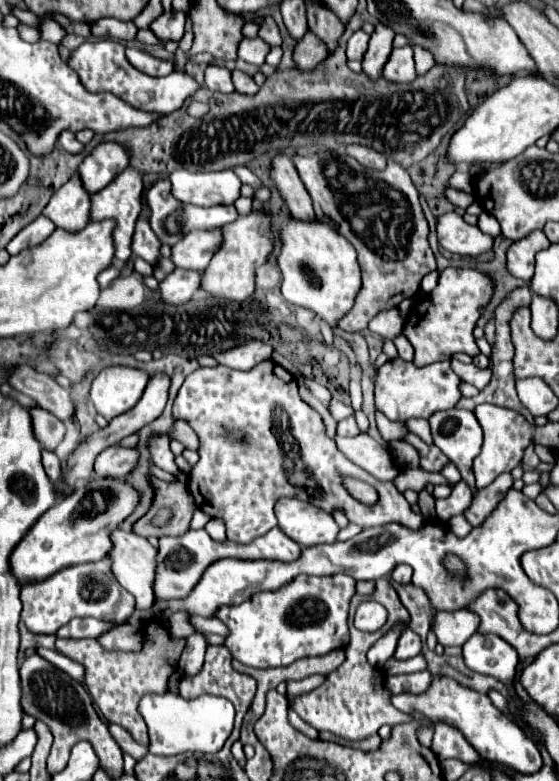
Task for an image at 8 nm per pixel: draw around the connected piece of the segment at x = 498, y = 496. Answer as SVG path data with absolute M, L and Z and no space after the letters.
M509 473L499 475L491 485L487 485L487 489L475 489L473 493L473 501L471 505L463 511L465 519L477 527L483 523L483 519L497 507L497 503L505 497L507 489L513 485L513 477Z

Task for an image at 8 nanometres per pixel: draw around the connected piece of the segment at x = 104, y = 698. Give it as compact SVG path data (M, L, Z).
M159 621L151 623L153 629L145 629L145 645L141 651L105 651L95 639L83 639L83 641L71 641L71 639L57 639L57 651L71 657L73 661L79 661L85 669L85 687L91 693L93 701L105 709L101 709L103 717L109 723L117 723L123 729L127 729L135 741L141 745L149 745L147 727L143 717L139 715L139 701L143 693L165 693L167 681L175 673L177 659L185 647L185 639L177 639L169 633L167 627L163 627Z

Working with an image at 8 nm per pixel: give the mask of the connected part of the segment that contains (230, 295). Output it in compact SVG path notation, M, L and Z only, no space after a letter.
M251 213L249 217L239 217L237 221L221 227L221 245L215 251L209 267L201 273L201 289L209 297L229 299L229 301L245 301L253 295L255 289L255 269L265 263L269 253L273 251L271 239L267 235L259 235L259 227L263 223L261 215Z

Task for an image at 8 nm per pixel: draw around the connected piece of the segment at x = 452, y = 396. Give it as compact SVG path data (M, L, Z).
M401 357L387 361L377 371L375 379L375 407L383 411L393 421L409 421L413 417L429 419L435 411L451 409L461 399L459 391L459 375L453 373L451 360L431 363L427 367L415 367L409 361L403 361Z

